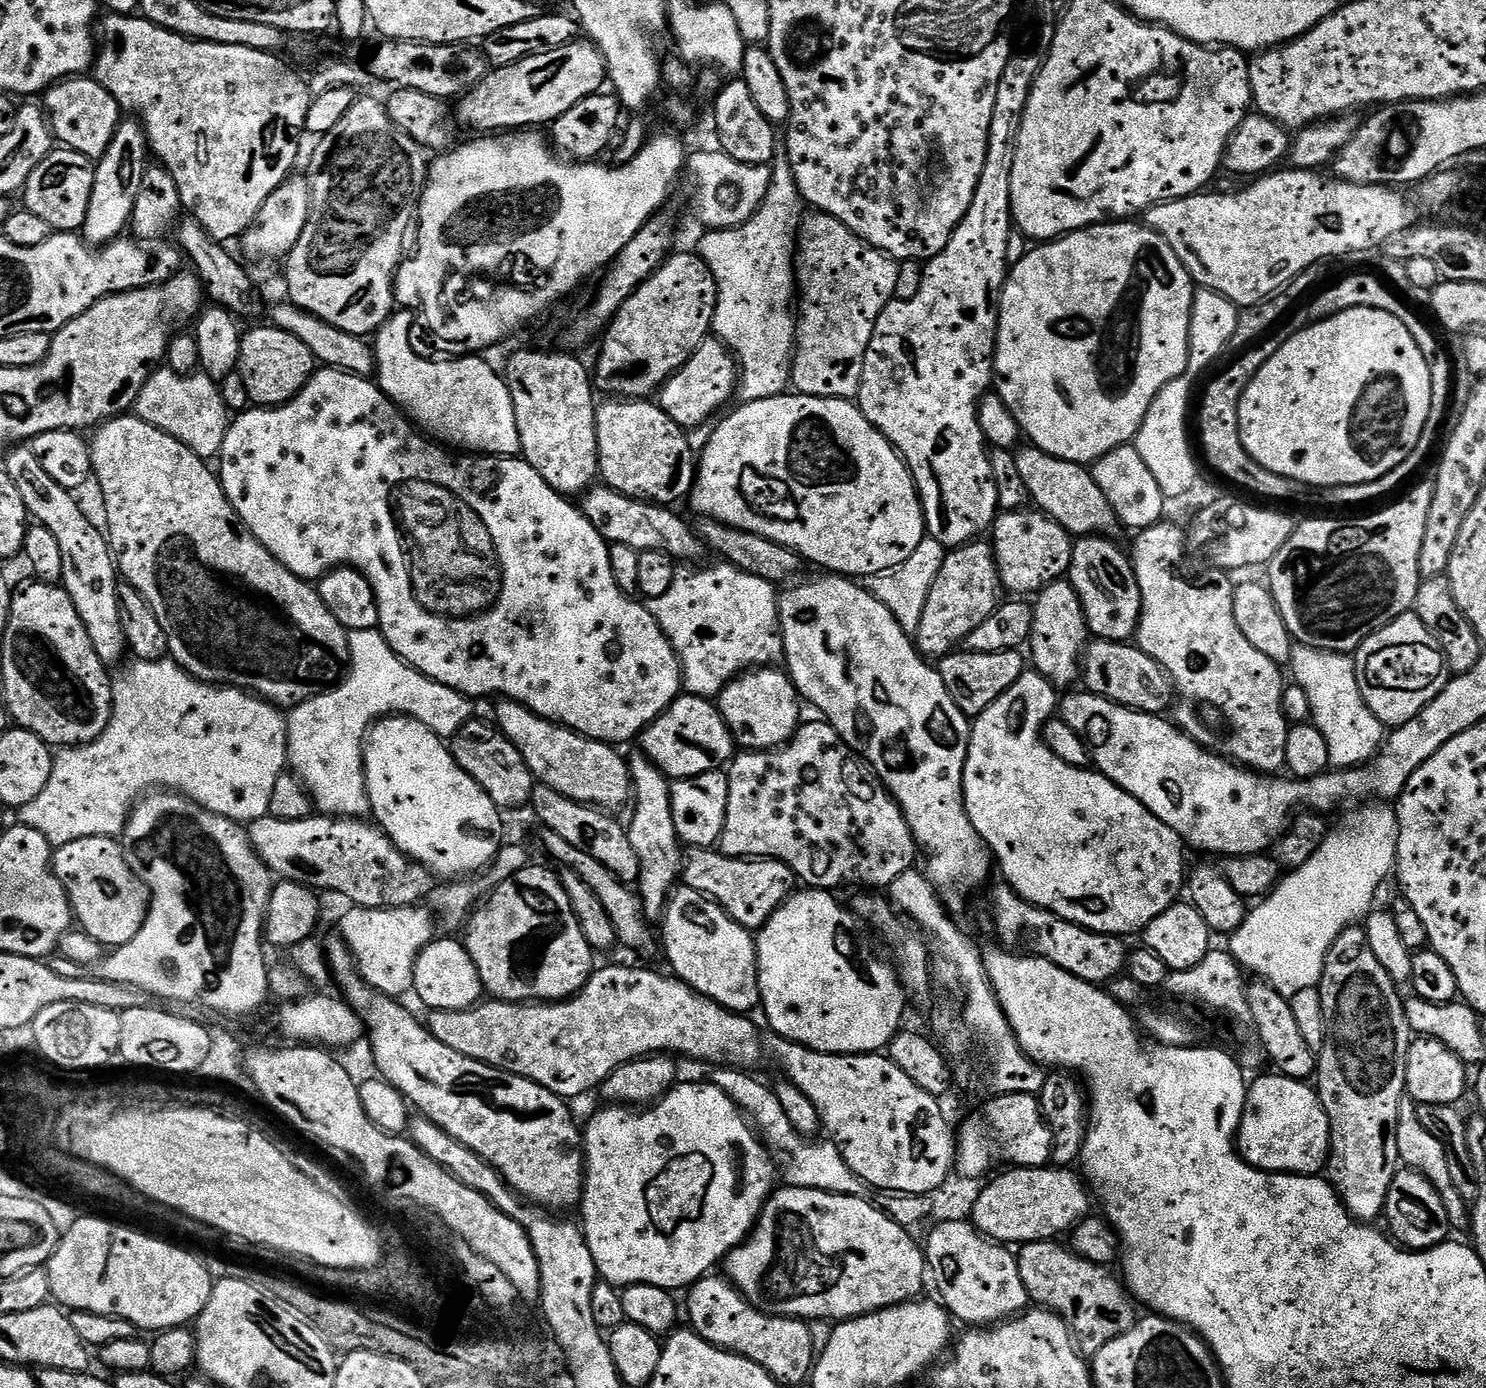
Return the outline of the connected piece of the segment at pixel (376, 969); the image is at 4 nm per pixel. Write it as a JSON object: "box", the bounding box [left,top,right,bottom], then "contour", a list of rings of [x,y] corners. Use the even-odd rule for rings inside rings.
{"box":[340,905,437,999],"contour":[[[355,905],[349,909],[340,922],[340,934],[352,950],[357,962],[357,971],[372,988],[392,999],[402,998],[406,993],[409,995],[414,988],[417,958],[437,935],[435,915],[431,915],[421,905],[398,908]]]}

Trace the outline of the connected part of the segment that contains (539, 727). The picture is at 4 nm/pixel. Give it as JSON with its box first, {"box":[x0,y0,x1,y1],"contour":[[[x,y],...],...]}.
{"box":[496,699,632,810],"contour":[[[501,699],[497,704],[500,704],[496,708],[499,731],[521,752],[526,766],[539,783],[550,785],[566,798],[601,810],[629,807],[632,800],[632,775],[626,756],[620,753],[623,751],[613,745],[603,744],[601,740],[591,740],[589,736],[572,732],[560,724],[543,720],[517,700]]]}

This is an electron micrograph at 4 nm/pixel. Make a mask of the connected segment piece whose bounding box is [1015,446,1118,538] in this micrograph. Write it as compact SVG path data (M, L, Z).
M1035 446L1027 447L1021 447L1015 453L1015 458L1018 462L1018 474L1026 481L1031 503L1039 511L1054 518L1058 526L1062 526L1076 538L1108 534L1112 527L1117 527L1116 512L1085 465L1051 456Z

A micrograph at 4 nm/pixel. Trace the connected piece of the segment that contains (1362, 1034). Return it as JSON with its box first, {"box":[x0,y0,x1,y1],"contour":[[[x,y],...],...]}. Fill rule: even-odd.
{"box":[1314,926,1414,1222],"contour":[[[1353,926],[1342,934],[1338,934],[1334,946],[1330,946],[1330,950],[1326,954],[1326,962],[1320,975],[1318,987],[1322,998],[1322,1014],[1326,1018],[1326,1042],[1323,1050],[1318,1053],[1314,1087],[1320,1095],[1320,1101],[1326,1110],[1326,1118],[1330,1122],[1332,1147],[1328,1150],[1326,1176],[1332,1187],[1336,1189],[1336,1193],[1340,1195],[1340,1201],[1353,1218],[1360,1222],[1376,1222],[1376,1219],[1381,1219],[1384,1203],[1390,1194],[1390,1182],[1394,1182],[1396,1173],[1401,1167],[1400,1155],[1398,1154],[1398,1114],[1400,1113],[1400,1104],[1406,1098],[1404,1091],[1406,1086],[1406,1054],[1412,1045],[1414,1033],[1411,1026],[1406,1022],[1404,1000],[1402,995],[1400,996],[1401,989],[1392,981],[1390,974],[1386,974],[1382,962],[1378,962],[1378,958],[1374,958],[1374,950],[1370,950],[1370,942],[1366,938],[1363,927]]]}

